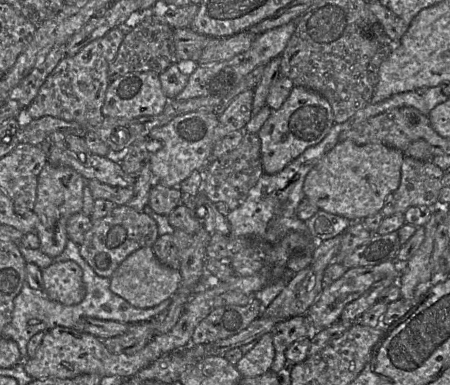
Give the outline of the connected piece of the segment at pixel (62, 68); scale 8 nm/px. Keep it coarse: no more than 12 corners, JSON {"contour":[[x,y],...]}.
{"contour":[[115,27],[64,57],[24,119],[84,129],[104,119],[108,70],[124,40]]}

